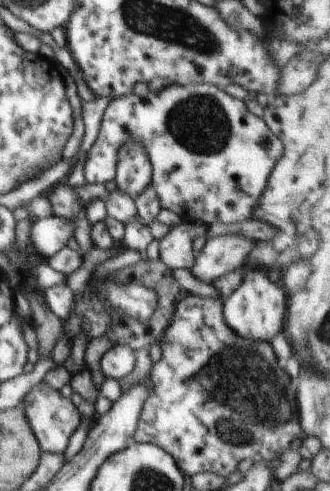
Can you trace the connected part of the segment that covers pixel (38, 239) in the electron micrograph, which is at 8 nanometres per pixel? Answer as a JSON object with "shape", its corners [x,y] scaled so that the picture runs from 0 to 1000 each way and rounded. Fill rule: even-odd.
{"shape":[[[148,440],[100,446],[91,466],[91,493],[106,511],[136,523],[161,523],[182,507],[203,501],[221,483],[221,454],[191,442]]]}

